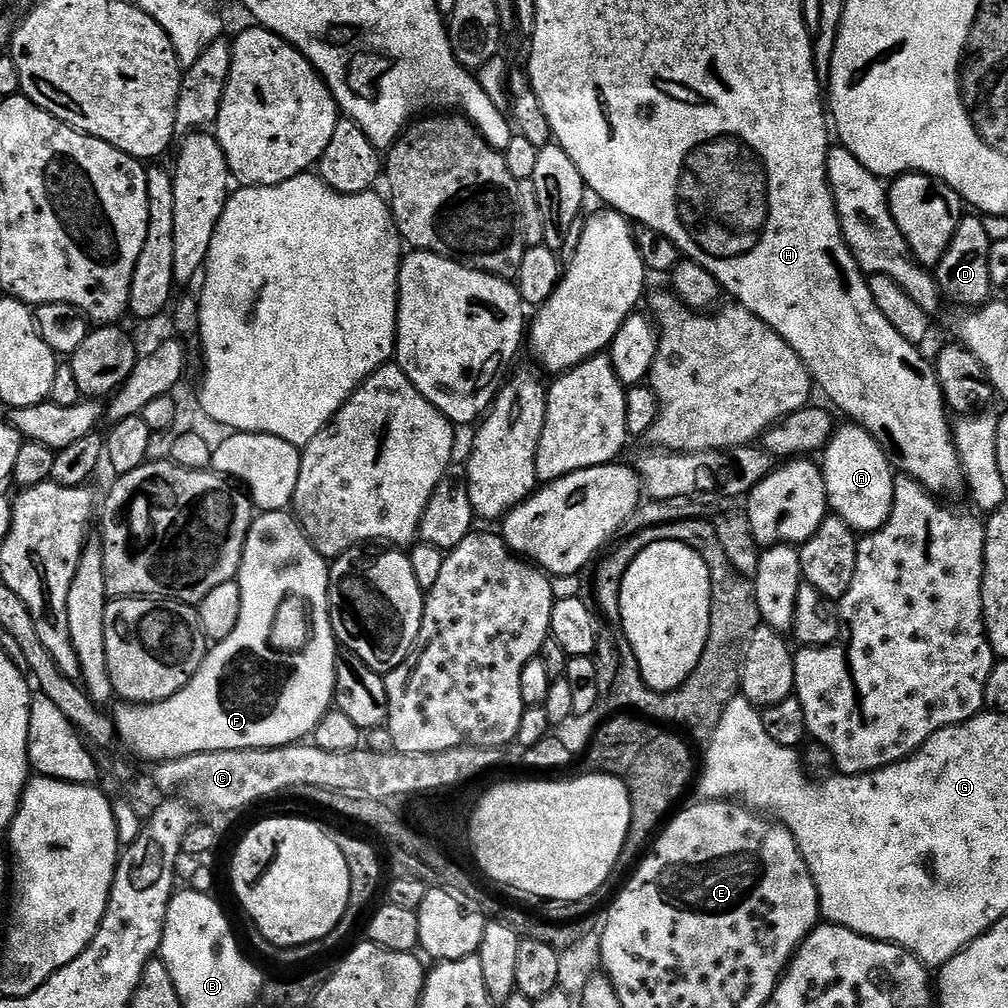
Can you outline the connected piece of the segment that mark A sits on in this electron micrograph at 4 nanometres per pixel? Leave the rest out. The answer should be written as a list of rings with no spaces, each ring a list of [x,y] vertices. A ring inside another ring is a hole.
[[[844,423],[848,424],[837,427],[822,453],[828,507],[858,534],[876,532],[892,516],[897,473],[884,447],[861,424]]]

